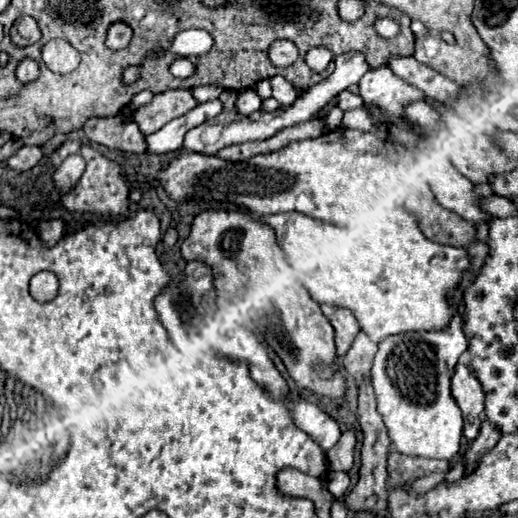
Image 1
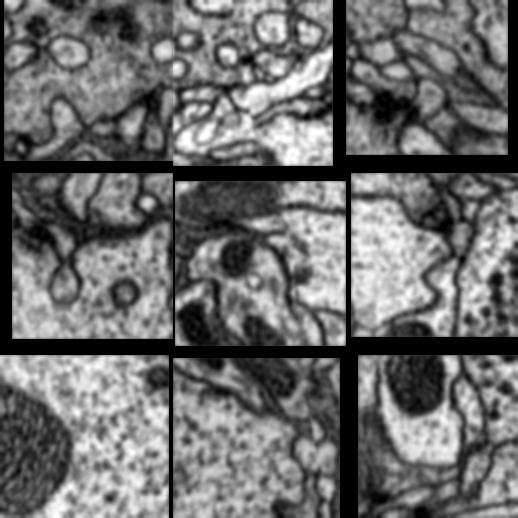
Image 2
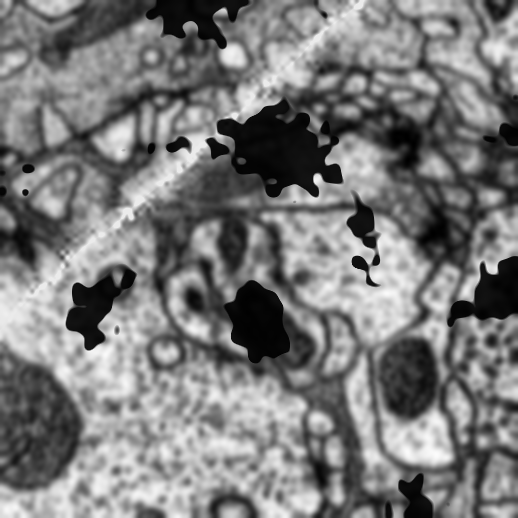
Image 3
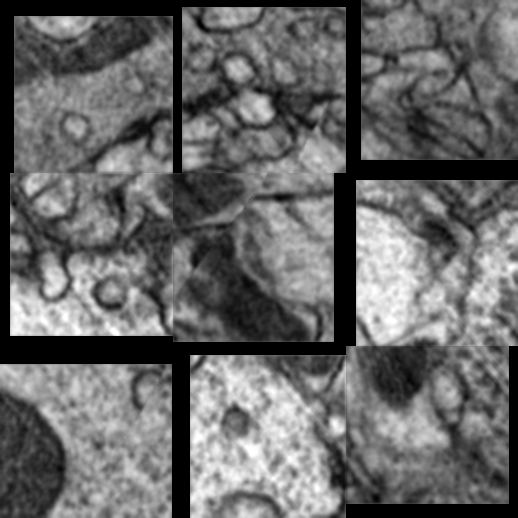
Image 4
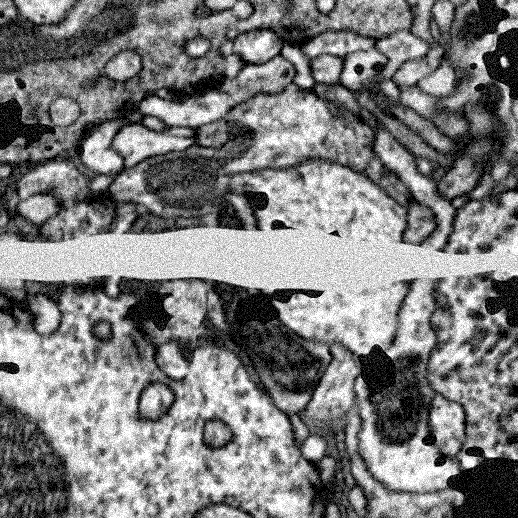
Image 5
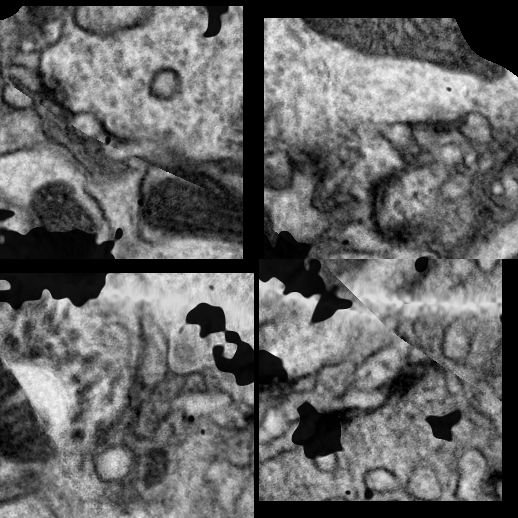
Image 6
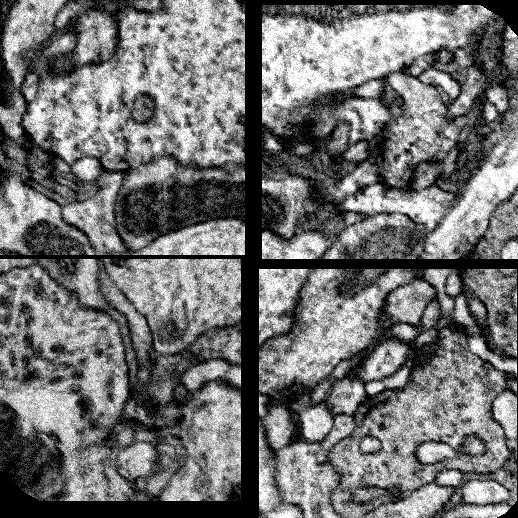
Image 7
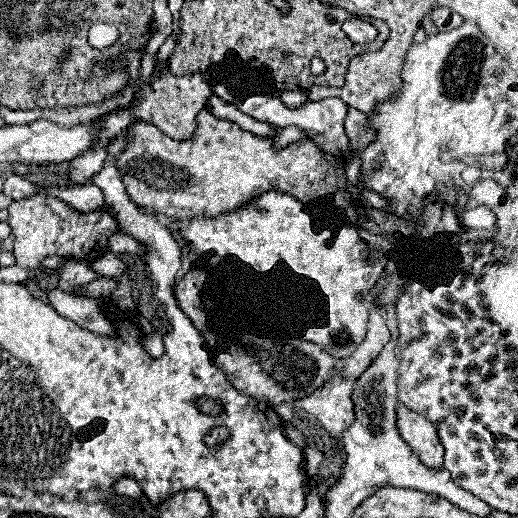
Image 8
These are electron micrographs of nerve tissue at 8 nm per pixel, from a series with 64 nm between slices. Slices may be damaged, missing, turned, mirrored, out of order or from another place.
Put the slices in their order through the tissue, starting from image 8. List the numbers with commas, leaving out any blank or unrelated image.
8, 7, 6, 5, 4, 3, 2, 1

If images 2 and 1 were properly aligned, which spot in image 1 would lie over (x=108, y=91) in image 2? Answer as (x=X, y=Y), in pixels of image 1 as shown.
(x=95, y=96)

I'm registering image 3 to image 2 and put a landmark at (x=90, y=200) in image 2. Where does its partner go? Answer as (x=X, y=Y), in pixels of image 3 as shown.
(x=71, y=201)

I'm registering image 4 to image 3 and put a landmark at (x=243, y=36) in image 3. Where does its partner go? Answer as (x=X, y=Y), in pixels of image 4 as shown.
(x=251, y=49)

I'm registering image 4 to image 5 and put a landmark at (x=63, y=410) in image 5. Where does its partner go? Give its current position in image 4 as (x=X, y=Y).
(x=58, y=394)

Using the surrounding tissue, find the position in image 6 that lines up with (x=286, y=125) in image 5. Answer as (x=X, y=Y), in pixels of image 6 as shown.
(x=296, y=340)

